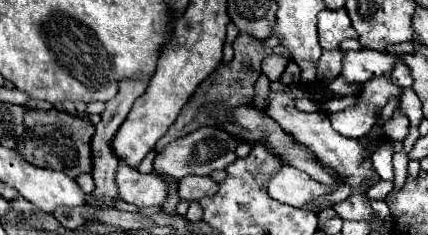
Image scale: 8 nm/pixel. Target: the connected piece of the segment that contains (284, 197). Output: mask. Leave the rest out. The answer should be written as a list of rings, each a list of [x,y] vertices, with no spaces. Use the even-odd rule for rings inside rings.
[[[283,164],[267,182],[267,192],[273,200],[295,208],[305,208],[311,200],[333,190],[333,186],[323,186],[309,178],[305,172],[287,164]]]

